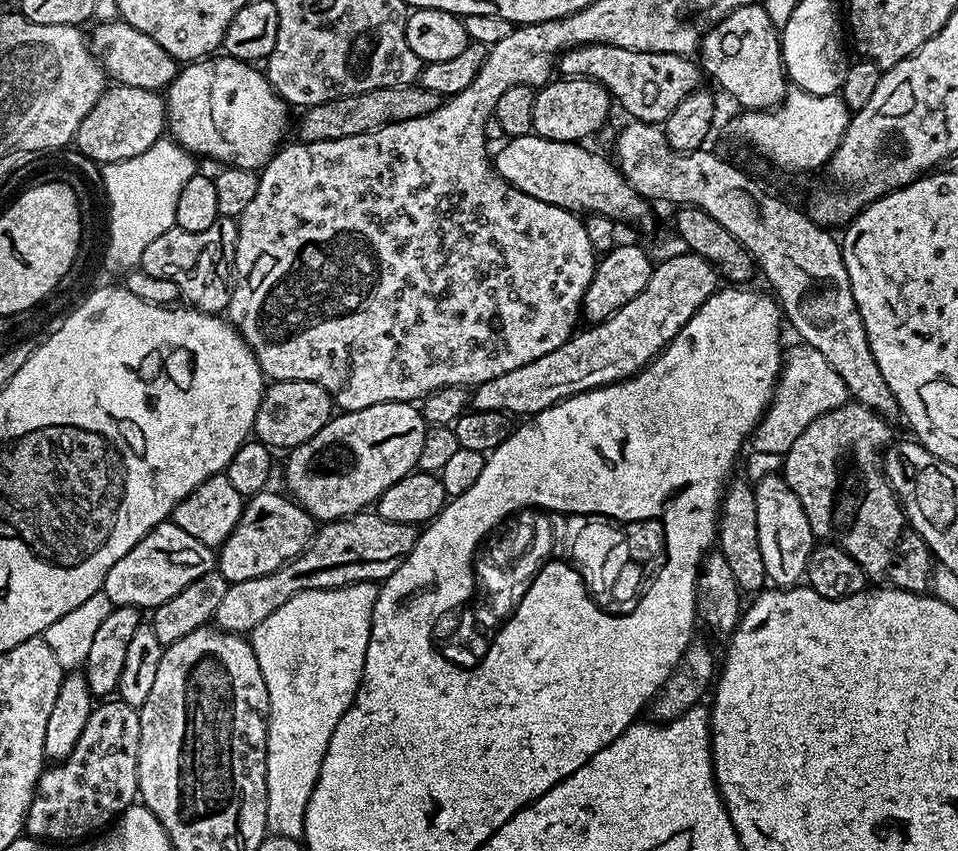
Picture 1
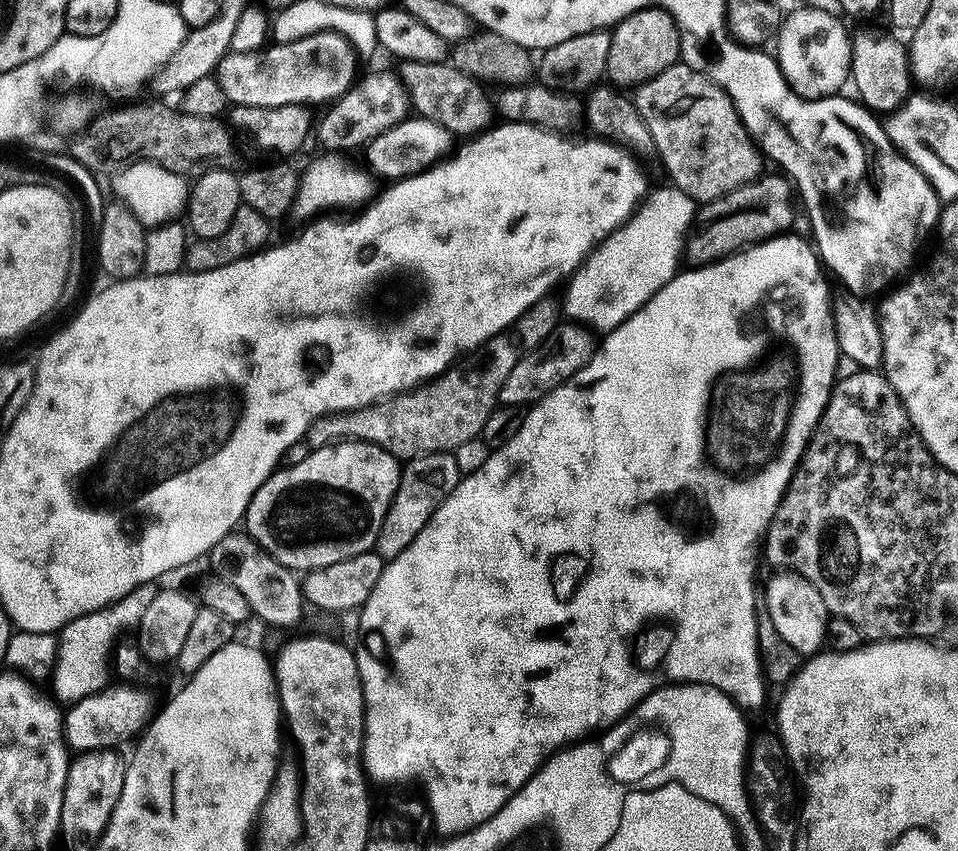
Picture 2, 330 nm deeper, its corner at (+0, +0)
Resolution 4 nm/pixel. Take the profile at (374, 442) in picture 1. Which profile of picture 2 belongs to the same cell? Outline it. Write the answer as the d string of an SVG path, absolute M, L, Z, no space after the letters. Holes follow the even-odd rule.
M341 440L335 444L327 444L321 448L314 448L309 451L308 456L298 465L281 467L269 476L268 481L254 494L254 498L248 503L248 510L244 514L243 527L253 540L257 540L264 549L273 556L282 566L291 568L297 574L312 572L315 568L331 566L333 562L343 562L346 558L354 558L354 554L362 554L375 549L378 530L382 526L382 518L386 518L386 510L398 490L400 481L400 470L402 464L396 457L390 455L381 444L371 444L365 440Z

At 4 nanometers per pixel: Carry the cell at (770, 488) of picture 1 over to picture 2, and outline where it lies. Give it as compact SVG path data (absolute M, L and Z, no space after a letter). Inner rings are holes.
M776 570L771 573L773 576L769 578L768 585L763 585L762 602L770 610L770 620L774 622L778 632L782 634L784 640L794 650L800 652L801 657L807 658L819 651L825 643L828 635L828 622L830 613L826 602L822 602L822 594L812 585L810 581L795 570Z

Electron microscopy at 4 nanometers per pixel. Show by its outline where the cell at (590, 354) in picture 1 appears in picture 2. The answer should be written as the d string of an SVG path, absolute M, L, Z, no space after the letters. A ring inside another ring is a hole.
M764 174L759 179L726 193L725 196L705 203L697 211L684 241L683 259L689 260L689 265L692 266L714 264L725 256L732 256L738 251L751 248L754 244L787 233L792 224L794 194L789 181L783 175L780 176Z

